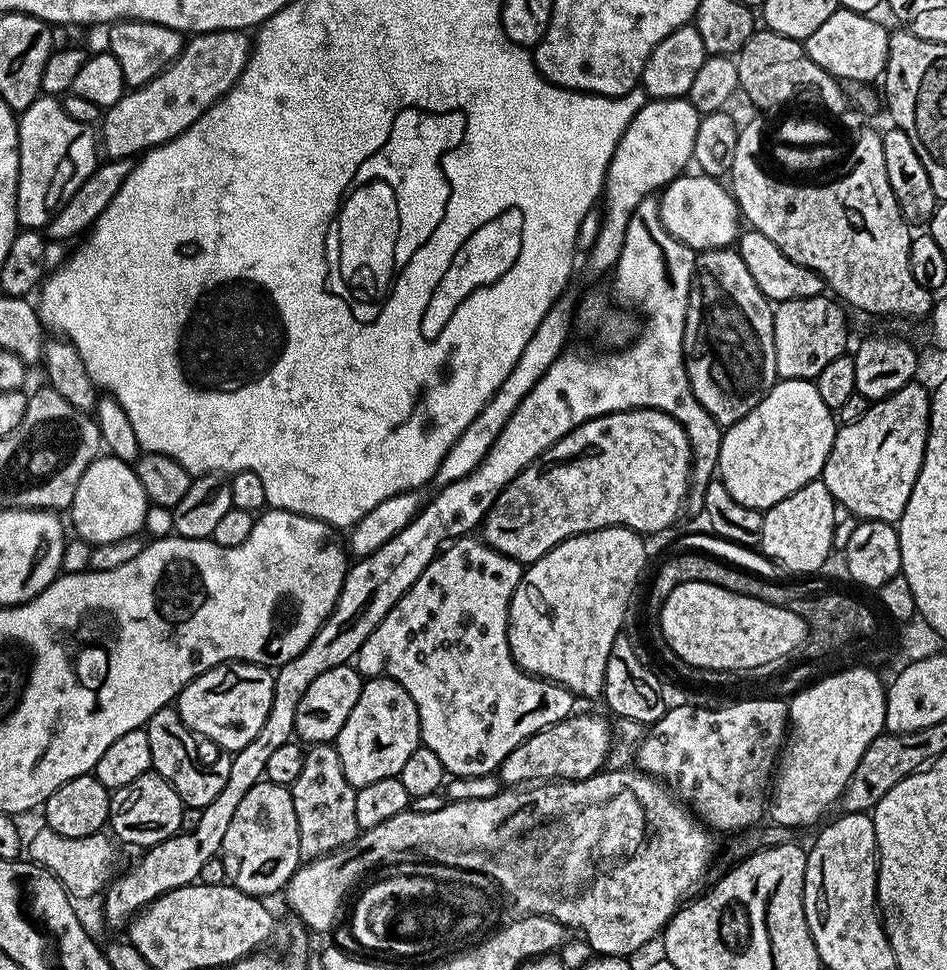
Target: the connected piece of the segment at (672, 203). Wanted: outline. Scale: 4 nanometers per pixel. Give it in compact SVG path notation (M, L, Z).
M681 174L659 193L660 221L665 230L675 240L680 240L687 248L726 248L737 243L742 231L742 217L731 191L724 188L715 176Z

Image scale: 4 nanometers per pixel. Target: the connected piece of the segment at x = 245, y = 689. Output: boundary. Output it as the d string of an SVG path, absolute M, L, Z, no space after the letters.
M229 662L196 676L174 701L176 713L197 737L205 736L228 754L235 754L262 730L274 698L274 676L259 664Z

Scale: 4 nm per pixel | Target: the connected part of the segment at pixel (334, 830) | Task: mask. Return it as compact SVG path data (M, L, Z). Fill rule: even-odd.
M314 744L305 751L302 762L302 774L290 785L294 810L298 814L298 846L300 855L305 861L317 860L331 852L337 852L355 842L362 829L358 826L358 814L356 813L357 789L342 774L342 766L338 758L338 750L332 744Z

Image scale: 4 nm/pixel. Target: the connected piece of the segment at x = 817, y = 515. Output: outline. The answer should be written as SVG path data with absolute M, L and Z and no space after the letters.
M823 479L811 480L806 486L794 490L782 502L778 502L772 508L764 512L762 522L762 534L758 545L772 560L777 560L784 568L792 572L816 572L828 560L828 555L833 555L832 539L834 538L835 518L834 510L837 506L836 499L826 490Z

